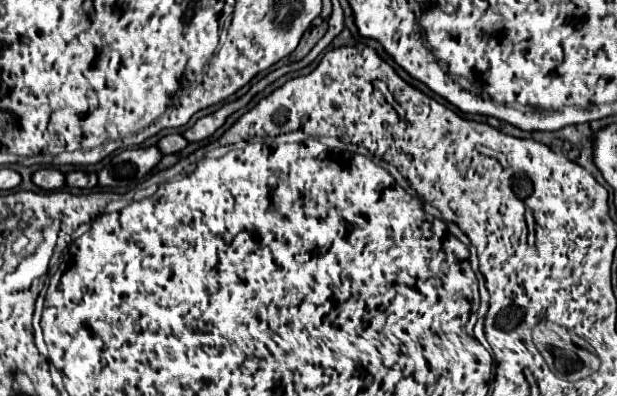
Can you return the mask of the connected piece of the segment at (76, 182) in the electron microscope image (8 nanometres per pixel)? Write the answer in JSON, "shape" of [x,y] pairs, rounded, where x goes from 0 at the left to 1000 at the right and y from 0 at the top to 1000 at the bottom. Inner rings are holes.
{"shape":[[[115,432],[115,437],[109,437],[109,467],[125,472],[125,477],[154,477],[157,472],[157,437]]]}

